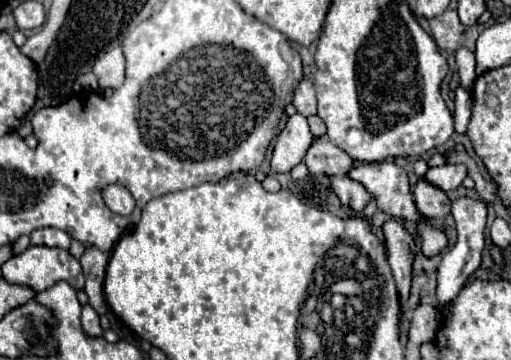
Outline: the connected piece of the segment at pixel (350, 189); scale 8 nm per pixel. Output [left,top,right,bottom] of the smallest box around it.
[329,177,371,211]

